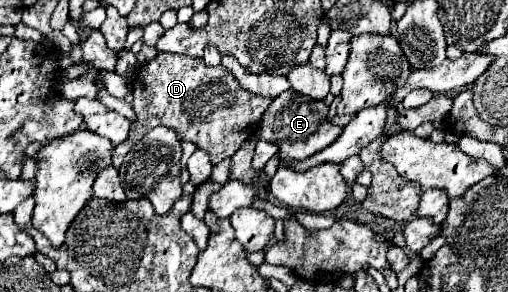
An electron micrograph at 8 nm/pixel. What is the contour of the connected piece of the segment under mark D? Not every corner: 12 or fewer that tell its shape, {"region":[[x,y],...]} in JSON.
{"region":[[159,52],[133,82],[137,122],[199,144],[211,162],[257,132],[273,98],[223,66]]}

